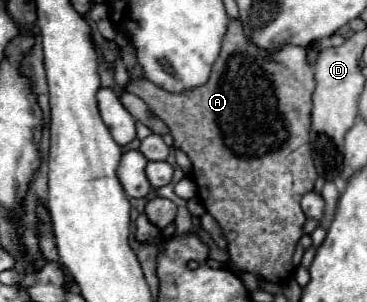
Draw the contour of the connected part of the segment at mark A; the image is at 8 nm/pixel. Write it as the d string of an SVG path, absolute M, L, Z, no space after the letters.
M233 19L229 21L221 53L205 85L191 91L169 93L149 79L139 77L131 79L125 87L125 91L141 97L149 109L165 121L175 139L175 147L185 151L191 159L197 197L221 225L229 243L229 267L237 273L253 273L271 283L283 283L293 275L293 251L303 237L305 223L299 203L317 181L309 147L313 81L313 69L307 63L303 47L285 45L279 53L269 55L251 45L241 23Z

